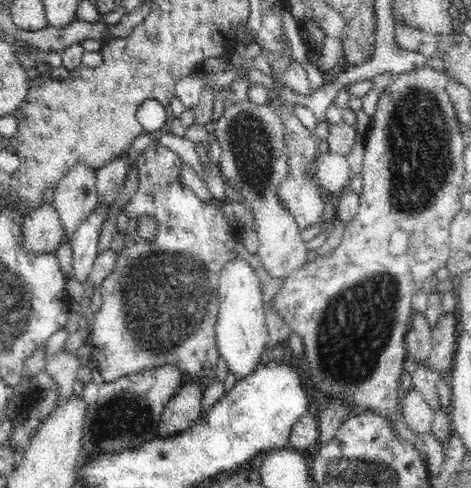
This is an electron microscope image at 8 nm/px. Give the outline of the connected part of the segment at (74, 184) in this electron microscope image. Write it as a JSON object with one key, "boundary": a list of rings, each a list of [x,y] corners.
{"boundary":[[[76,162],[59,180],[53,205],[63,228],[63,242],[70,243],[72,234],[97,208],[97,169]]]}

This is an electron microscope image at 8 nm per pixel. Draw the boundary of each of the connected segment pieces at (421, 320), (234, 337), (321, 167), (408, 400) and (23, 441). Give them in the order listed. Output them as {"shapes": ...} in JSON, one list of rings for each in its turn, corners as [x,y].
{"shapes":[[[[415,312],[408,326],[408,333],[406,333],[405,348],[408,358],[418,364],[427,361],[433,346],[431,336],[432,330],[430,330],[425,314]]],[[[238,256],[223,265],[219,274],[218,311],[215,326],[218,353],[226,361],[228,373],[232,373],[238,382],[255,372],[268,339],[259,278],[242,257]]],[[[331,151],[319,153],[312,169],[317,185],[323,186],[336,197],[345,190],[352,175],[346,157]]],[[[412,388],[410,392],[402,393],[400,412],[409,428],[420,437],[431,430],[435,412],[418,390]]],[[[46,370],[38,372],[33,378],[22,378],[22,382],[15,387],[15,393],[9,399],[7,406],[3,410],[3,419],[12,419],[14,421],[14,430],[12,430],[10,438],[6,440],[6,444],[11,444],[17,450],[14,468],[22,462],[22,456],[24,456],[28,444],[30,444],[29,440],[31,436],[37,431],[37,428],[52,410],[58,406],[57,402],[55,402],[55,400],[58,400],[56,396],[58,396],[58,385],[46,373]]]]}

